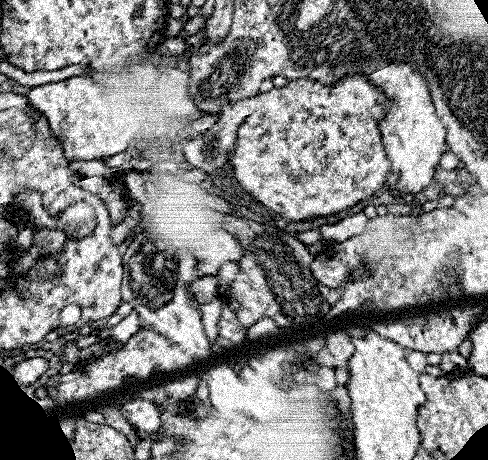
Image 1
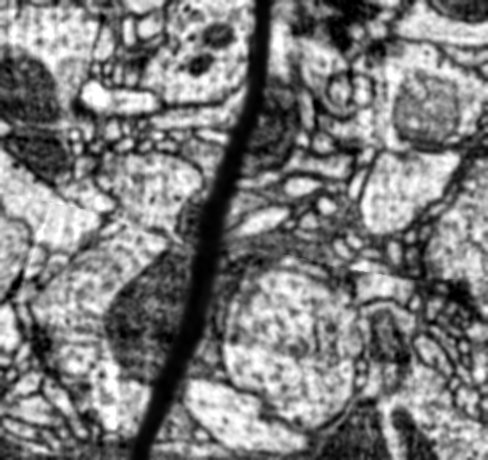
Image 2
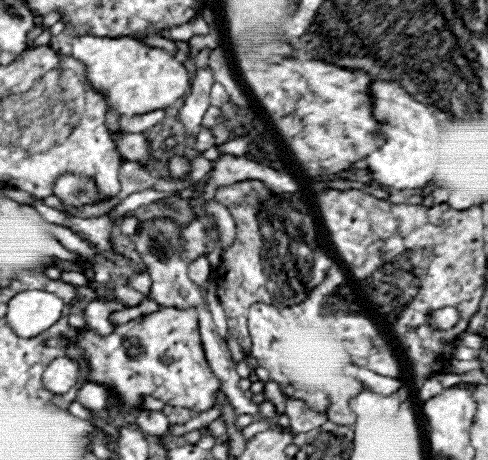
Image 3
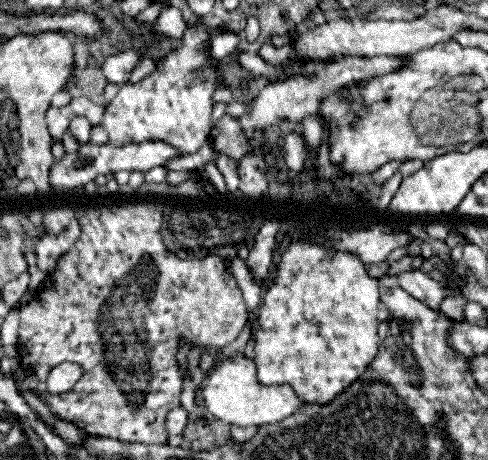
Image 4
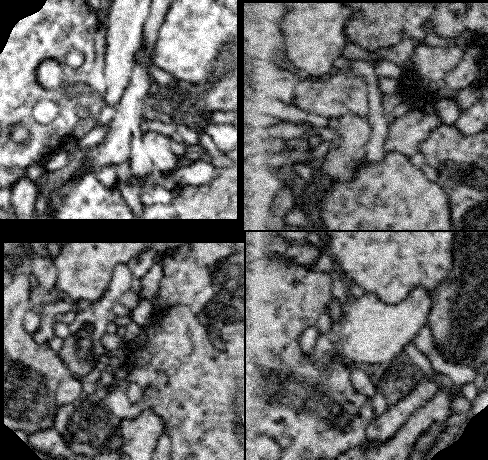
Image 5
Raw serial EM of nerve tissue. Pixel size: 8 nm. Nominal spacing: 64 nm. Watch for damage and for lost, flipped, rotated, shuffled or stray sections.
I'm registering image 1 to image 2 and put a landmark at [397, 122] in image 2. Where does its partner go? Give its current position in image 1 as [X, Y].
[32, 156]

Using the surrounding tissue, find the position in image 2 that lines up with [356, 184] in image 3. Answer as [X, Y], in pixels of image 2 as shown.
[202, 356]

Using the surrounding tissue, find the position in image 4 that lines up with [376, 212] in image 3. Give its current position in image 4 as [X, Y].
[203, 351]

